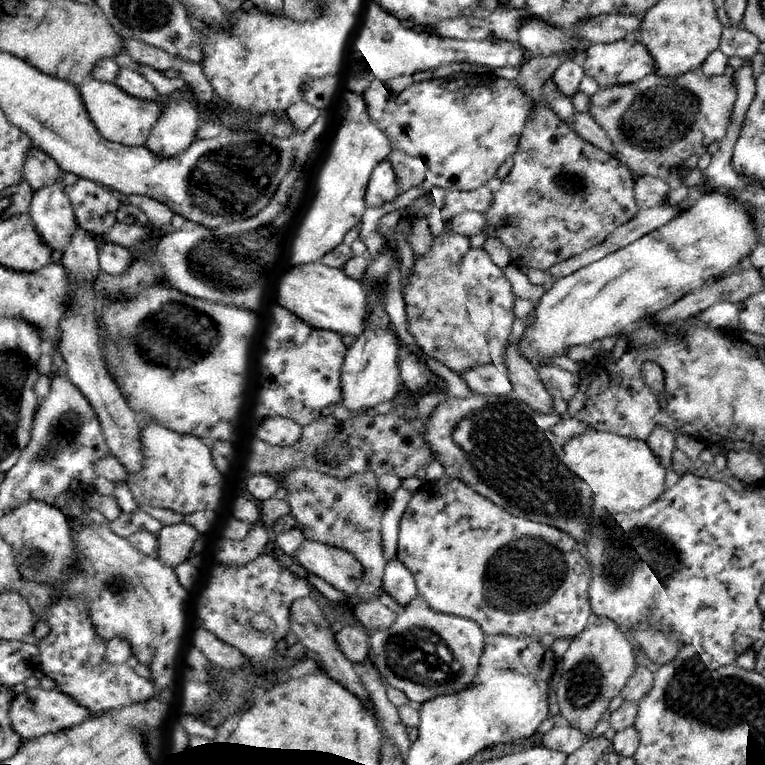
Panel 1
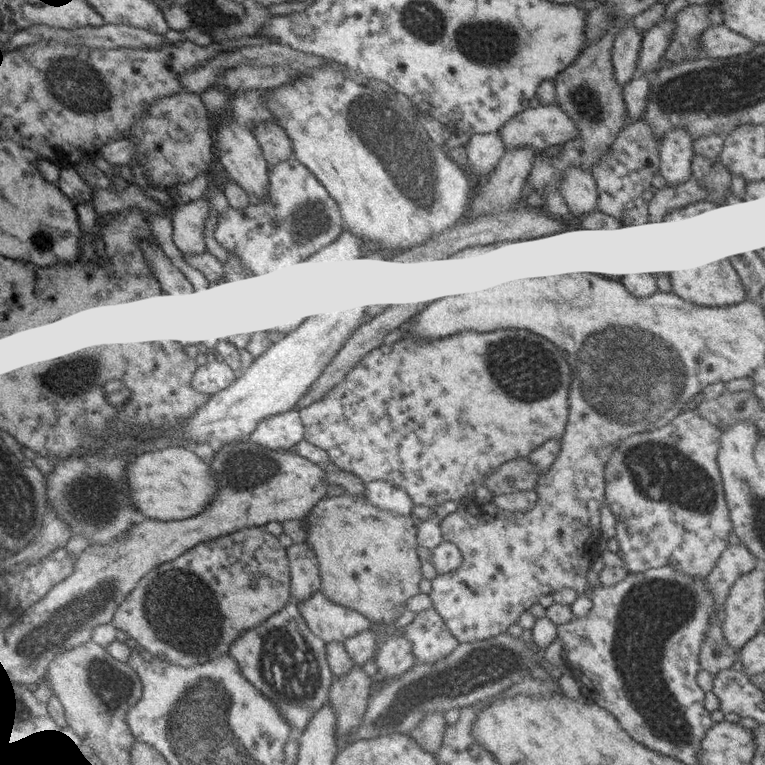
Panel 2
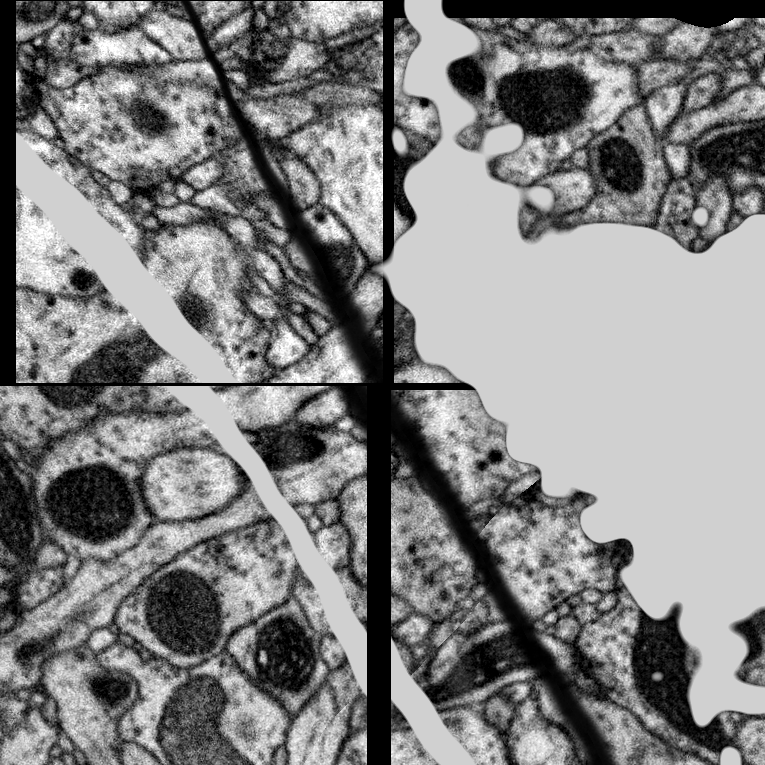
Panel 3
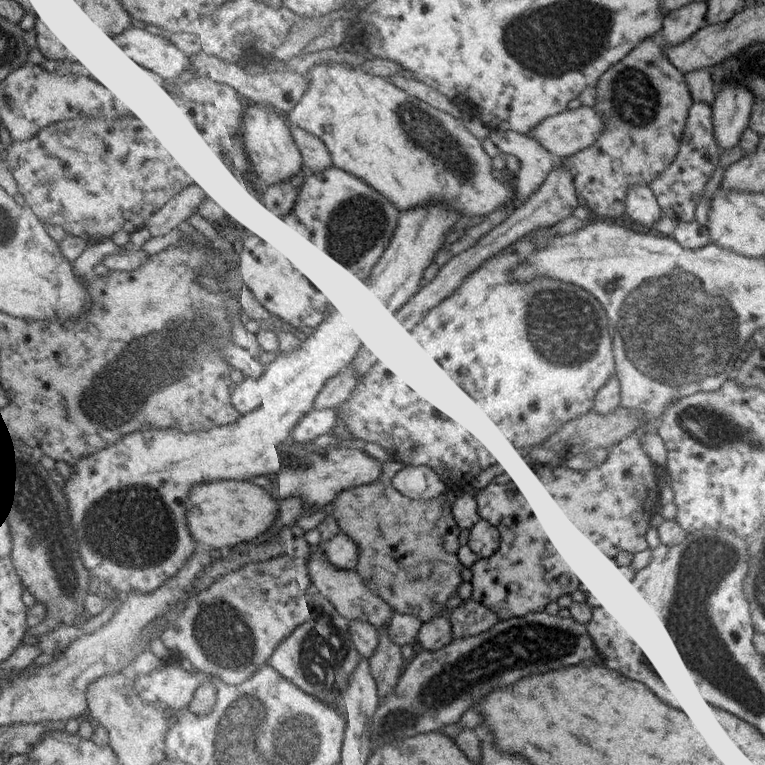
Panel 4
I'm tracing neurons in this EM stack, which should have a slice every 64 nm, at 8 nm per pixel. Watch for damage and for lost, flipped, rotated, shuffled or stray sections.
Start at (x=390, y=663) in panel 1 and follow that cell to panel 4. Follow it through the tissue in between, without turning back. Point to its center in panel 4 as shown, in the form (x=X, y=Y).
(x=316, y=657)

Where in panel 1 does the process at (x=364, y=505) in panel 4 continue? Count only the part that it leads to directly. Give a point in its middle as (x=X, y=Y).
(x=337, y=513)

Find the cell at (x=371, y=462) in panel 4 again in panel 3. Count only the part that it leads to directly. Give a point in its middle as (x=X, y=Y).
(x=302, y=465)

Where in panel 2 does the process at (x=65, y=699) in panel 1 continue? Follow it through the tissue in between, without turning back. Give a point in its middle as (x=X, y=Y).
(x=728, y=749)

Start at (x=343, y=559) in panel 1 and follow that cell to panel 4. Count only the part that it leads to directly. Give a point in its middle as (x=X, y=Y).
(x=345, y=590)

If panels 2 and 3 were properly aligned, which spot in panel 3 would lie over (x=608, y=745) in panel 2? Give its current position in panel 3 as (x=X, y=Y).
(x=624, y=744)

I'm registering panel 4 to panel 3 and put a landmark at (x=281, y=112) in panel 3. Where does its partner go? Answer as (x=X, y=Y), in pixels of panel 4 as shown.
(x=284, y=86)

